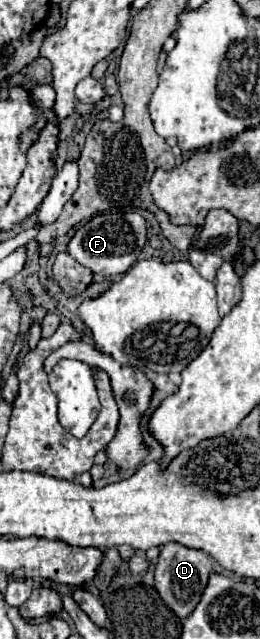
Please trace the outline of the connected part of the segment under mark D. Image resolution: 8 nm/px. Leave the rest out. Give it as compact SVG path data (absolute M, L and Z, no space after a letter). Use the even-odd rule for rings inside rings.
M167 543L161 547L161 555L159 555L159 561L155 567L155 589L159 591L161 599L179 617L187 617L195 609L195 605L199 603L199 599L207 587L211 569L213 569L213 565L211 565L211 557L207 553L183 547L179 543Z

